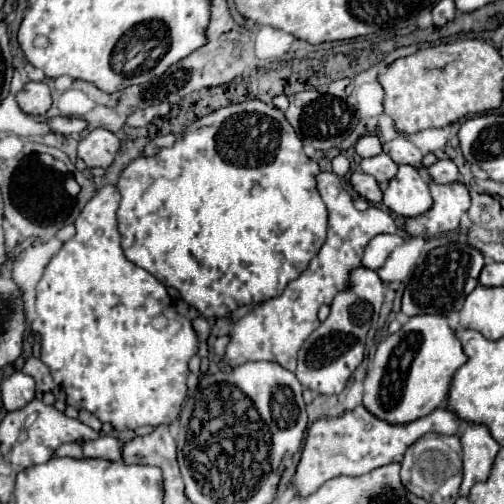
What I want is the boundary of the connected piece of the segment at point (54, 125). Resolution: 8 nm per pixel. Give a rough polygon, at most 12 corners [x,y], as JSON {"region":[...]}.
{"region":[[54,117],[52,133],[78,135],[88,127],[80,117]]}

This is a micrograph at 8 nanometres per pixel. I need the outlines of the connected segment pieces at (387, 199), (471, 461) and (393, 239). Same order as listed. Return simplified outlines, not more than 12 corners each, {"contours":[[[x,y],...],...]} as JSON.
{"contours":[[[400,165],[382,203],[402,217],[430,211],[428,181]],[[482,423],[460,435],[466,497],[488,479],[500,445]],[[376,235],[364,251],[364,267],[380,269],[402,243],[400,235]]]}

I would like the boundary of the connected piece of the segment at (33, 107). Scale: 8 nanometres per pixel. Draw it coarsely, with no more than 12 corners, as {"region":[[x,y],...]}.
{"region":[[30,81],[16,95],[28,115],[44,115],[52,105],[50,87]]}

